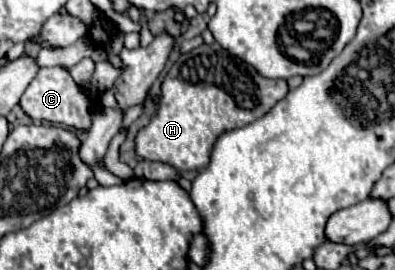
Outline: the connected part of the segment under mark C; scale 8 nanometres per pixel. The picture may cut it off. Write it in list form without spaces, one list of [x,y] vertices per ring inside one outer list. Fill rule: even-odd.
[[[52,66],[52,68],[40,68],[32,84],[26,88],[26,92],[20,98],[22,112],[32,120],[46,120],[52,124],[62,124],[70,130],[90,130],[92,126],[92,114],[98,106],[96,98],[88,98],[86,92],[74,82],[70,72],[64,66]]]

